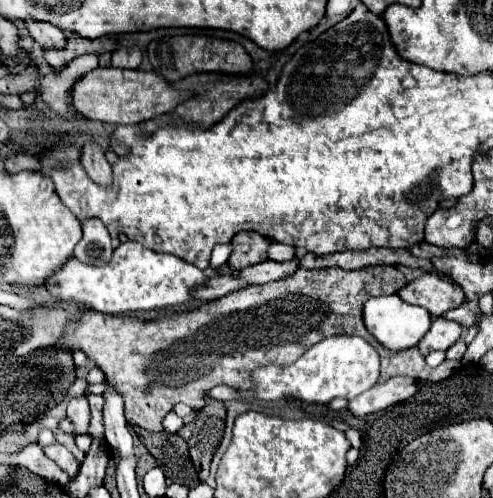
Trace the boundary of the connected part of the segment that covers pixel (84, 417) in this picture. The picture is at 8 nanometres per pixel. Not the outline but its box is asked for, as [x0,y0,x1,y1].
[67,398,89,434]

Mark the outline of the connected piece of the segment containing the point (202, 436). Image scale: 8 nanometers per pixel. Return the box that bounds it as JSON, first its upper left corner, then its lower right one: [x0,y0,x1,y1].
[177,398,225,482]

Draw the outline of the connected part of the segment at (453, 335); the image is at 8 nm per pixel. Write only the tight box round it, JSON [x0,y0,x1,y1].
[417,318,461,356]

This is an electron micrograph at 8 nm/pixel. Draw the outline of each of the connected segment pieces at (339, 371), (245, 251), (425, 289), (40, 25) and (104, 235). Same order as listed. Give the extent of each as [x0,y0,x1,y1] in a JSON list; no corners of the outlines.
[[251,336,379,404],[227,232,271,270],[397,274,465,316],[25,16,65,48],[75,218,113,266]]

